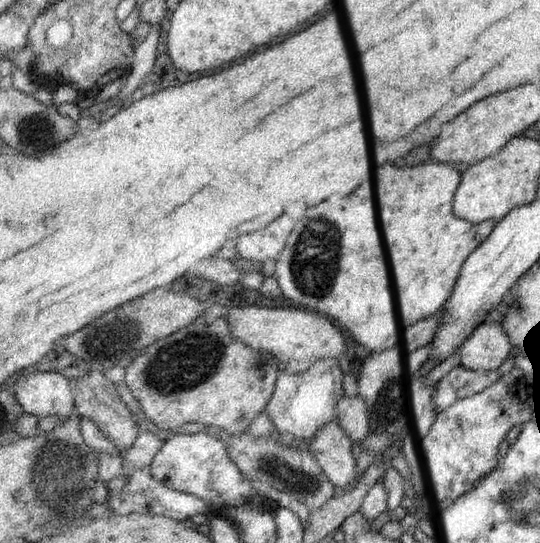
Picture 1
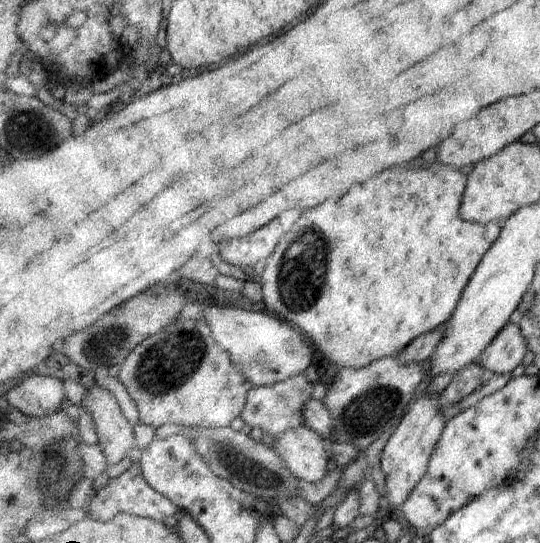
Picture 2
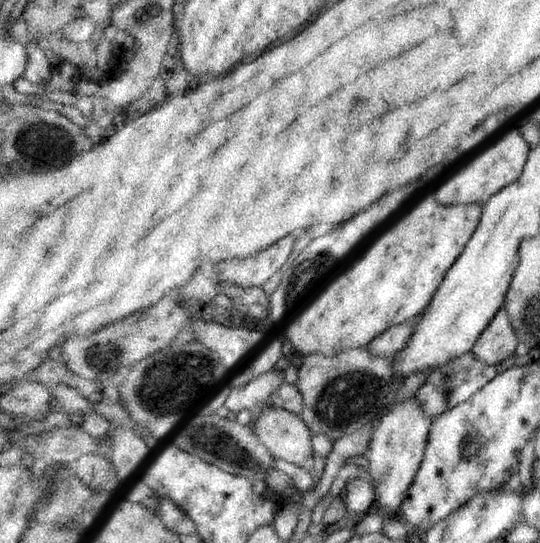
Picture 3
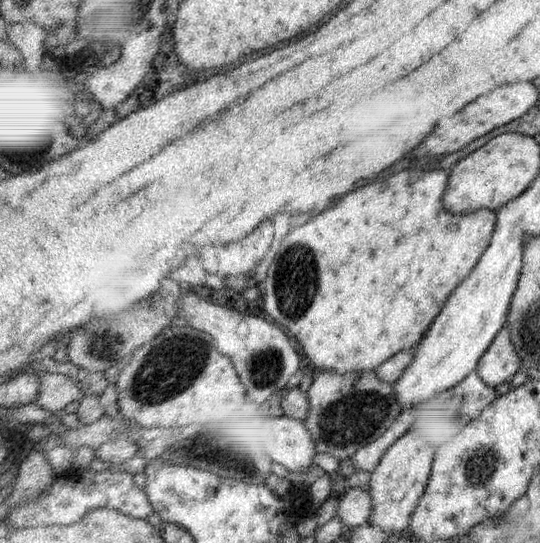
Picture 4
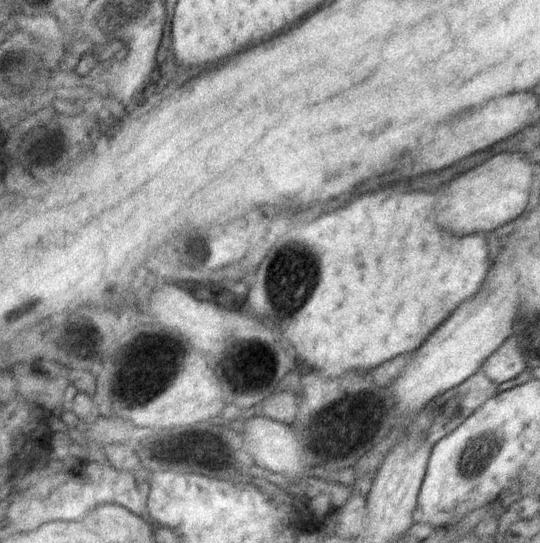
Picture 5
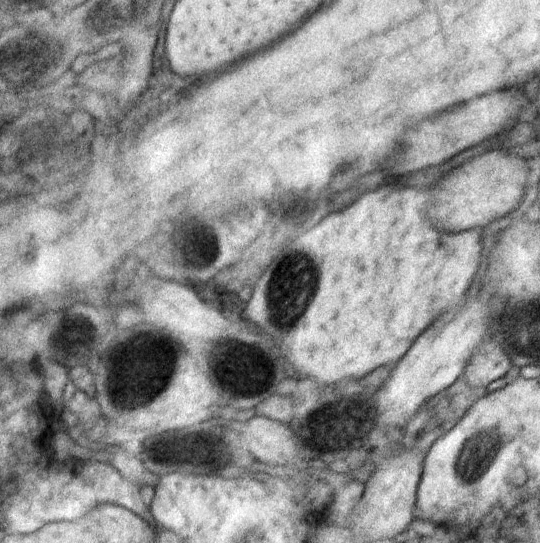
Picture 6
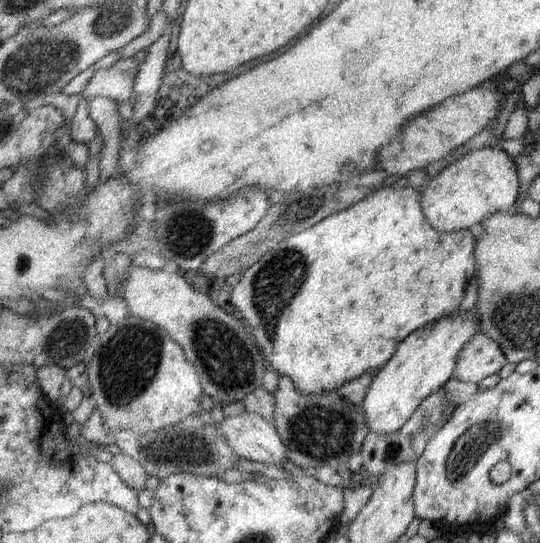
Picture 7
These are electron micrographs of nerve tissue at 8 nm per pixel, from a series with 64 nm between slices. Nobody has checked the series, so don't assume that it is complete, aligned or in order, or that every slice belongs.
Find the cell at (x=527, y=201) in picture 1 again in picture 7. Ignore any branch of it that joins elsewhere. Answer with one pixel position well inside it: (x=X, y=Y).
(x=469, y=192)

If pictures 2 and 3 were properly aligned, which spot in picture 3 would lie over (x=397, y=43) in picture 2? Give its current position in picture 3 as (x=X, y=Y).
(x=399, y=49)

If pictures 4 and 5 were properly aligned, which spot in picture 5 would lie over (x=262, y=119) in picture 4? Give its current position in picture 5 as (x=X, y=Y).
(x=253, y=111)

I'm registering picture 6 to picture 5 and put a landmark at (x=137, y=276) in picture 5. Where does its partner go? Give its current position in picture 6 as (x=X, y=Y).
(x=138, y=274)

